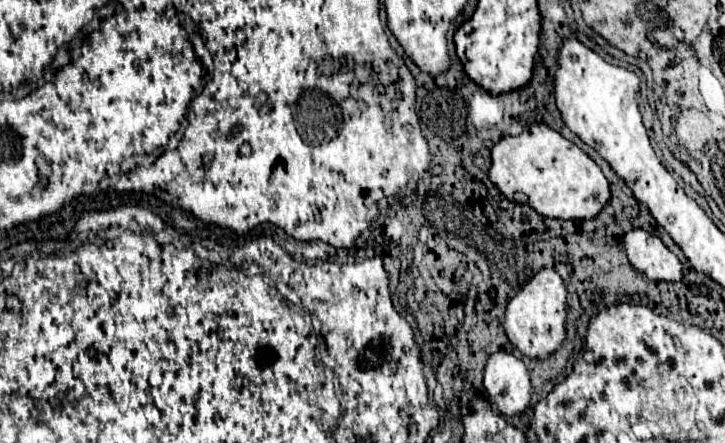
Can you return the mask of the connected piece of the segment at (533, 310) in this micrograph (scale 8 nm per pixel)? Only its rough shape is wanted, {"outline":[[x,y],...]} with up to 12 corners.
{"outline":[[535,273],[509,301],[505,333],[547,359],[567,337],[567,287]]}

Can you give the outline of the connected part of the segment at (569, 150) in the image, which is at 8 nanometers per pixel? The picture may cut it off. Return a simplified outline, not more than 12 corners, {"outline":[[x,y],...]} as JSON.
{"outline":[[545,123],[491,149],[489,177],[543,217],[595,219],[601,167]]}

